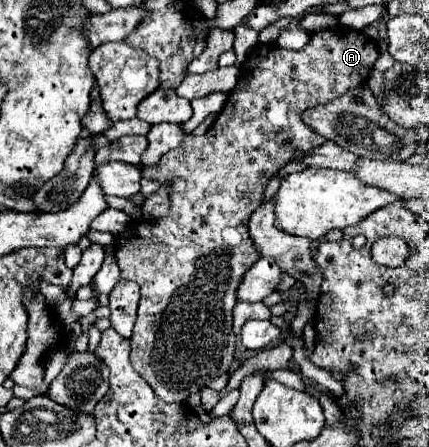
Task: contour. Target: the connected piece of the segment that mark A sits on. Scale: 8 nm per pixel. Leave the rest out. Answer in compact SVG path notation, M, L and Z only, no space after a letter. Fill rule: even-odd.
M344 25L312 33L302 51L280 49L274 43L256 45L240 65L238 83L228 93L228 101L218 113L216 123L200 137L188 135L182 147L166 153L156 165L142 167L146 179L156 179L170 189L170 211L160 219L130 221L116 239L114 255L122 277L136 281L142 289L138 319L130 337L132 367L150 383L162 401L184 403L188 395L198 393L208 381L230 371L236 349L236 335L232 331L236 291L244 273L260 259L256 247L252 247L252 239L248 239L248 219L252 211L262 205L268 179L276 175L278 169L324 145L326 139L320 139L316 131L302 123L302 113L362 87L376 59L378 47L374 41L362 31L350 31Z

